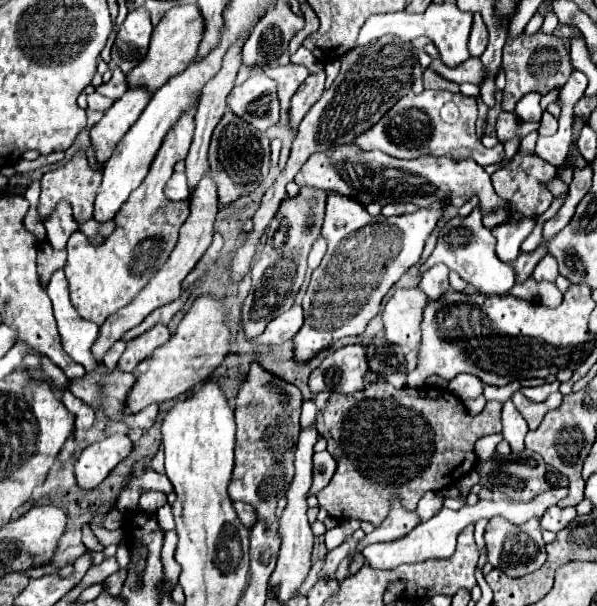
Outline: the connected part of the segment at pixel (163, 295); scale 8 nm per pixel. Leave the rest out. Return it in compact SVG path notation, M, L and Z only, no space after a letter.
M205 174L201 178L201 182L197 184L197 188L191 192L191 214L187 218L187 222L181 226L181 232L179 232L179 240L177 240L177 246L173 250L173 254L169 256L169 260L165 262L165 268L161 268L161 272L157 272L157 276L153 276L153 280L137 294L137 298L121 308L117 314L109 316L109 320L105 320L105 324L101 326L101 332L99 332L99 338L97 342L93 344L93 356L97 360L103 360L103 354L107 352L107 348L117 342L127 330L139 326L153 310L165 306L165 304L171 304L173 300L177 300L177 296L181 296L181 282L183 278L195 268L195 264L201 260L201 256L205 254L205 250L209 248L211 240L213 240L213 222L215 222L215 216L217 216L217 210L219 210L219 200L217 200L217 186L213 184L213 178L209 174Z

